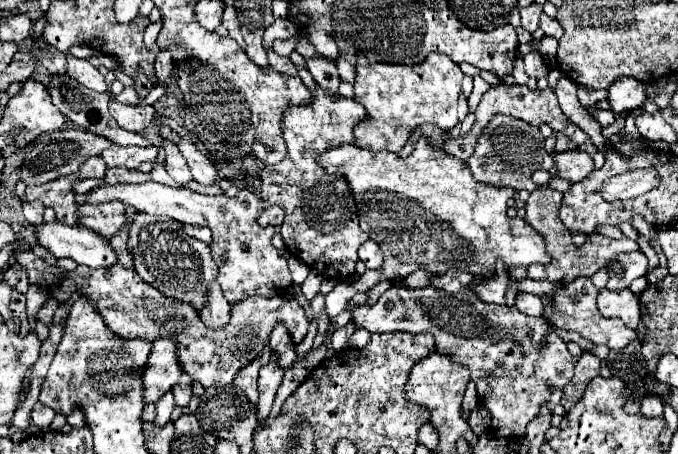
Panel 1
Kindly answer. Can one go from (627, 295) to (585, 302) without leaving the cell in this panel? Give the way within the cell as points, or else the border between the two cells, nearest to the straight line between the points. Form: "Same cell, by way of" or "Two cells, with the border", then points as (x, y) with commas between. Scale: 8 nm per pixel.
Two cells, with the border (600, 291), (596, 301), (599, 312), (605, 318), (622, 320), (627, 328), (638, 332)

